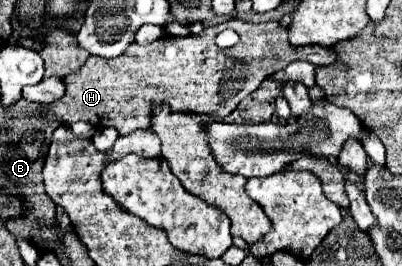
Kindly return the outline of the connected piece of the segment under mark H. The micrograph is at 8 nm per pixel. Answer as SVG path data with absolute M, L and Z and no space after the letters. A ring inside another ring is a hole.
M229 20L211 28L205 28L199 34L191 36L161 36L159 40L139 46L133 42L125 54L117 58L101 58L101 56L89 56L87 62L81 66L81 70L65 76L65 94L57 102L51 102L49 106L39 106L39 114L45 122L59 122L61 126L71 126L77 120L83 120L91 124L93 128L115 128L121 136L131 134L137 128L151 130L151 112L153 106L167 104L171 110L185 110L185 114L199 114L209 116L213 120L223 120L229 116L235 106L249 96L253 90L259 88L259 84L275 74L277 70L285 68L291 62L305 60L313 62L315 66L325 66L329 62L335 62L335 56L329 48L321 46L291 46L287 38L287 28L279 22L267 22L267 24L247 24L243 20ZM227 28L233 28L239 34L239 42L231 48L219 48L215 44L215 36Z

